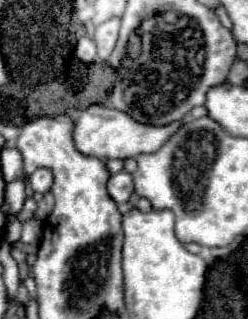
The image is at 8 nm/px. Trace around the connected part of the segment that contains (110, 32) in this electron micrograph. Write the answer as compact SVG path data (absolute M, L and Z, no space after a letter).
M111 19L111 21L97 27L95 41L97 41L97 47L99 47L99 57L103 61L109 59L109 55L115 47L115 41L117 41L117 33L119 33L119 19Z

